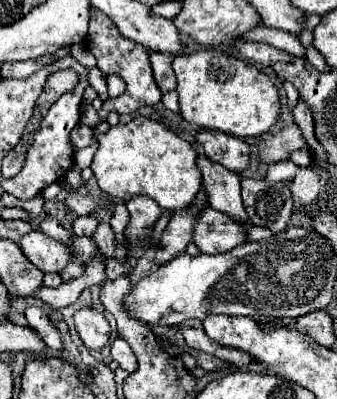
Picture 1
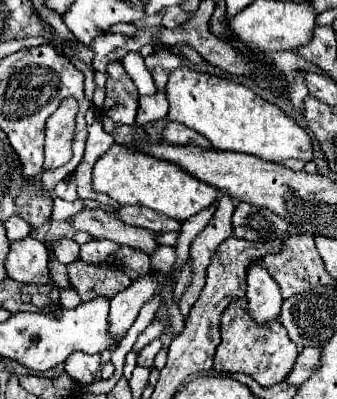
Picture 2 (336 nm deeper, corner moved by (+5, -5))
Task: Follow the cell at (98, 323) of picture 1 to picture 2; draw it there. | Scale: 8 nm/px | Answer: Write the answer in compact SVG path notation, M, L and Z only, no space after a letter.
M77 351L65 361L65 371L79 383L91 383L99 369L101 369L101 355Z

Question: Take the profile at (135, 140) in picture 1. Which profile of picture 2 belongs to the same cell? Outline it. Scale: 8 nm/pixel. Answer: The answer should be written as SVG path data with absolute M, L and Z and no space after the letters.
M117 143L111 145L109 151L105 151L105 155L97 159L93 167L93 189L109 195L119 205L149 207L177 221L185 221L191 215L197 215L199 211L215 203L219 197L219 189L201 183L197 177L189 175L187 171L181 171L179 165Z

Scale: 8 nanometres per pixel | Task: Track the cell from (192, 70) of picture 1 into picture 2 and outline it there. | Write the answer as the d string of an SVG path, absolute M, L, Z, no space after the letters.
M181 65L171 71L165 93L171 105L167 115L169 121L183 123L189 129L199 131L215 149L249 153L275 163L283 163L287 159L313 159L311 137L277 105L261 99L241 83Z

